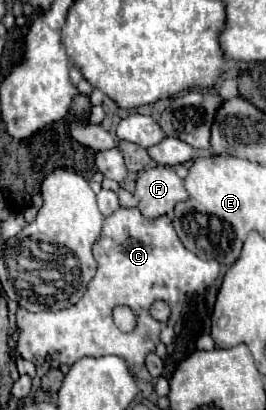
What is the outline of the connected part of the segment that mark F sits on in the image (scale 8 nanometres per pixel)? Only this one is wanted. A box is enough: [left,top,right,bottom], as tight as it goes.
[135,167,189,219]

